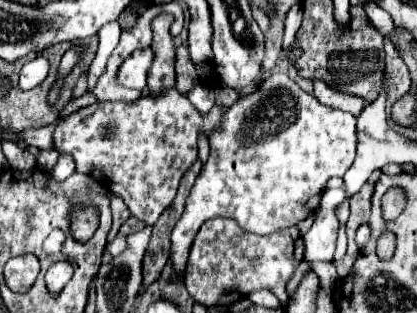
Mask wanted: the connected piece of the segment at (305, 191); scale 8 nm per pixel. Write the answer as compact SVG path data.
M269 75L257 93L235 101L223 115L221 129L209 135L211 153L203 165L189 197L185 211L171 233L171 259L175 265L177 279L183 275L187 265L187 255L193 237L199 227L213 217L235 219L241 229L269 235L279 229L297 225L307 217L307 213L319 205L325 185L331 177L343 177L355 161L357 149L357 117L341 109L321 105L313 95L305 93L289 75Z

